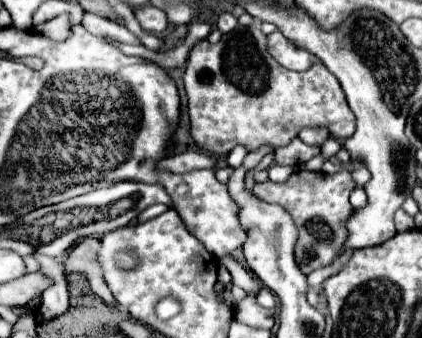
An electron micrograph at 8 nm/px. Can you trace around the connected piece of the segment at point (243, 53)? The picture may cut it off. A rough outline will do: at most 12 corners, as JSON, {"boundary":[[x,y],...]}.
{"boundary":[[255,19],[187,61],[193,143],[355,133],[333,73],[283,69]]}

